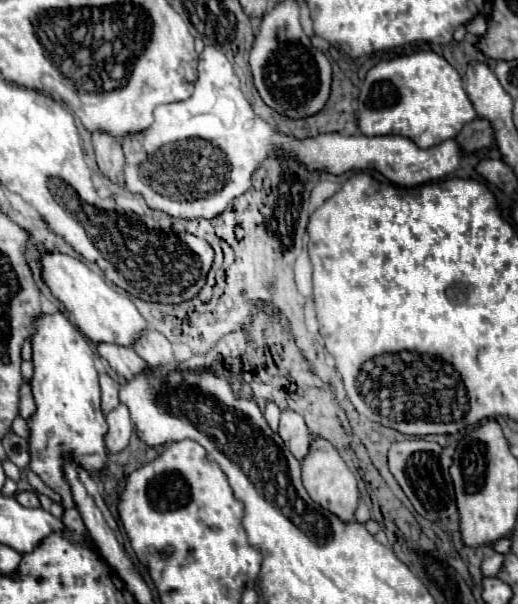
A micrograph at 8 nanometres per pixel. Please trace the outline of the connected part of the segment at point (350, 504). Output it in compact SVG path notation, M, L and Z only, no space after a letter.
M315 436L309 444L307 456L301 460L301 472L303 472L303 486L309 492L309 496L329 512L337 514L341 520L355 520L355 508L359 502L359 490L355 474L349 470L347 462L339 454L339 450L325 438Z

